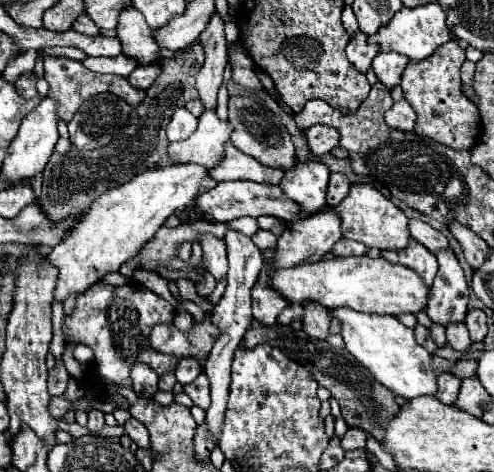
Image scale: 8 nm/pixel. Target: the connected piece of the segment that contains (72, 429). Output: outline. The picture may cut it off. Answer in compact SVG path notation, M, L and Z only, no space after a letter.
M60 419L58 421L58 427L62 429L62 431L66 431L68 435L72 435L72 437L82 437L82 435L94 435L94 433L90 433L86 427L80 427L78 423L66 423L64 419Z

